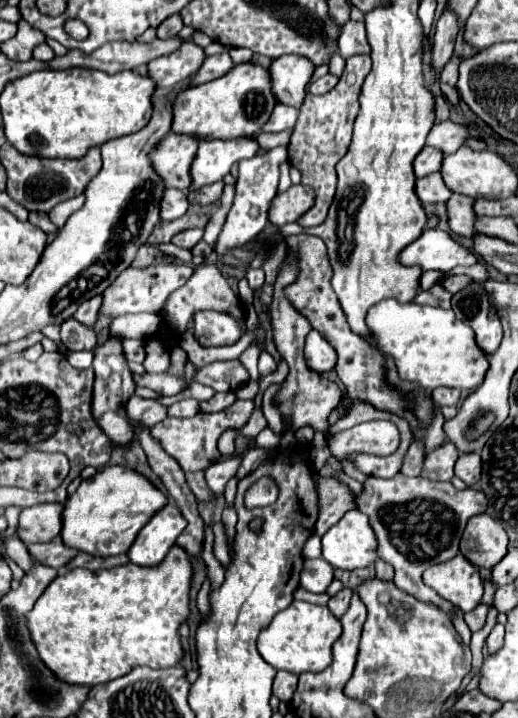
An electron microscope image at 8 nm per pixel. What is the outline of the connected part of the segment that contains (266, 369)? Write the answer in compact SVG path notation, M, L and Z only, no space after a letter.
M264 350L264 352L260 354L260 360L258 360L258 372L260 372L260 378L272 374L274 370L276 370L276 360Z

